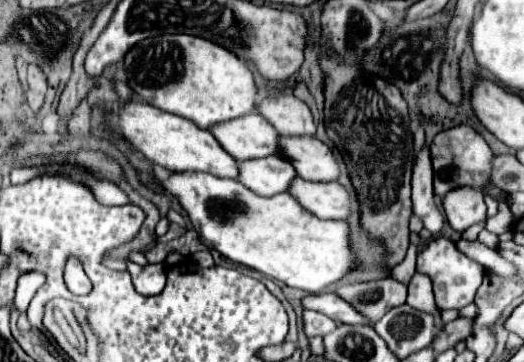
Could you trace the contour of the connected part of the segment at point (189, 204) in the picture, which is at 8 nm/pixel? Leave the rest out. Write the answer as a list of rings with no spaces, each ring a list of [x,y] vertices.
[[[202,171],[172,173],[160,185],[178,199],[208,247],[216,249],[226,259],[264,273],[288,287],[324,293],[354,267],[348,225],[344,221],[318,219],[316,215],[302,211],[300,203],[288,193],[262,197],[234,179],[218,179]]]

